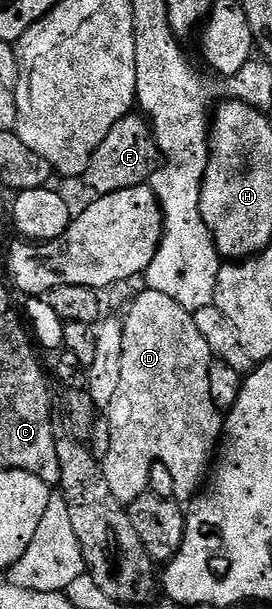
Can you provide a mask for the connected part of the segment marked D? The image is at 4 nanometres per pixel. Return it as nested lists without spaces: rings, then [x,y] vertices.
[[[147,288],[141,289],[142,292],[132,302],[132,307],[128,310],[128,315],[123,315],[122,321],[124,331],[122,332],[122,381],[118,383],[118,392],[114,392],[114,400],[106,407],[106,415],[110,422],[111,445],[110,452],[107,453],[102,463],[106,474],[107,483],[110,484],[110,492],[117,497],[123,504],[138,500],[148,490],[148,481],[150,480],[150,468],[155,462],[166,464],[174,476],[174,488],[176,489],[176,498],[181,503],[191,503],[192,499],[200,493],[209,477],[210,471],[214,466],[214,459],[218,454],[218,447],[222,441],[224,433],[225,415],[216,407],[214,400],[210,396],[210,368],[214,361],[210,352],[210,344],[206,344],[206,339],[202,337],[202,332],[198,332],[193,311],[182,308],[182,304],[177,304],[175,300],[170,300],[170,296],[162,296],[162,292],[154,292]]]

